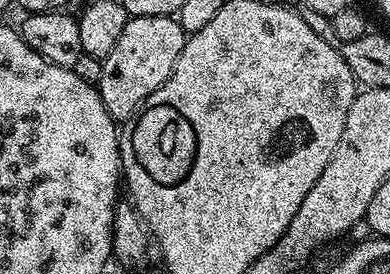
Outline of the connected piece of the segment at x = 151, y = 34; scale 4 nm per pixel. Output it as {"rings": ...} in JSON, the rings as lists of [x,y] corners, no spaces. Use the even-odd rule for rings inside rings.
{"rings":[[[130,16],[115,50],[101,61],[101,81],[95,85],[114,121],[130,120],[142,102],[167,82],[186,39],[187,33],[172,16]]]}

